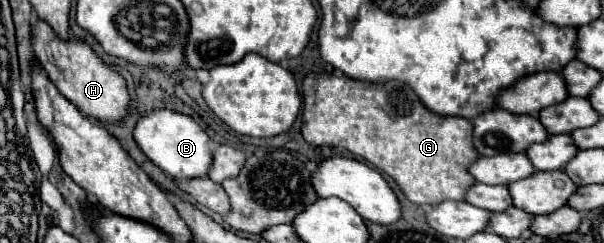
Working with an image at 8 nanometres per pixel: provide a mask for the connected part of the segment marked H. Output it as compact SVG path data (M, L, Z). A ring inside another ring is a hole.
M39 20L31 26L31 42L35 50L35 58L47 72L49 80L57 86L57 90L75 104L81 112L91 118L115 122L127 114L127 84L123 76L109 64L105 64L83 40L61 40L45 20Z

